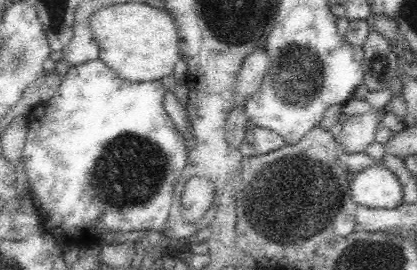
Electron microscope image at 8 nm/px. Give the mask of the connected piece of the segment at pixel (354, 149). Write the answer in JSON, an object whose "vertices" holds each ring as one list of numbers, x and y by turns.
{"vertices":[[371,110,360,117,348,117,344,127,336,137,341,153,366,153,370,144,375,142,377,126,382,112]]}

